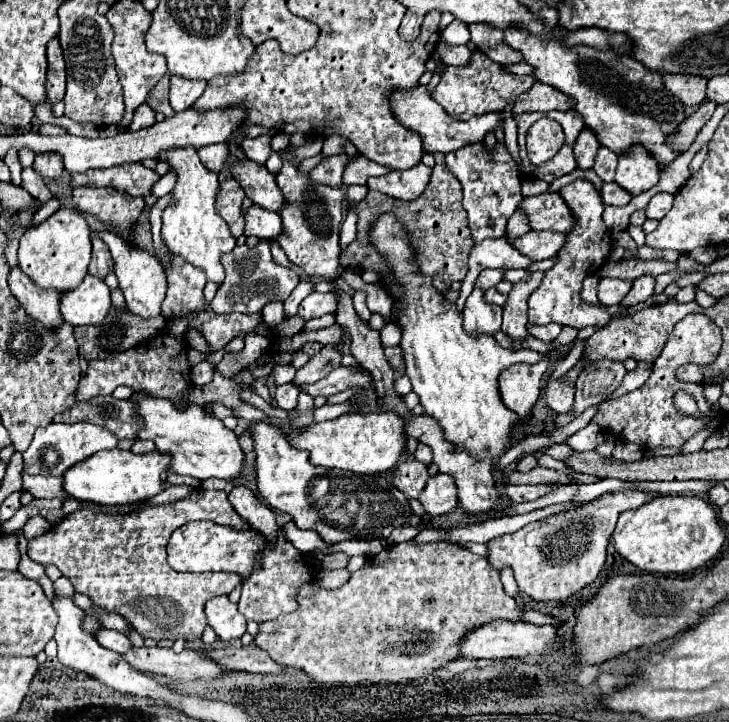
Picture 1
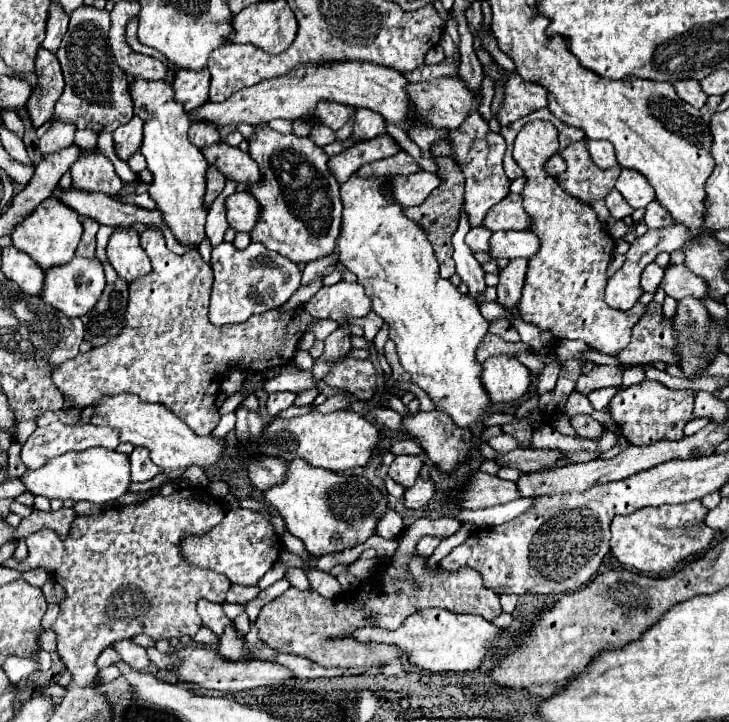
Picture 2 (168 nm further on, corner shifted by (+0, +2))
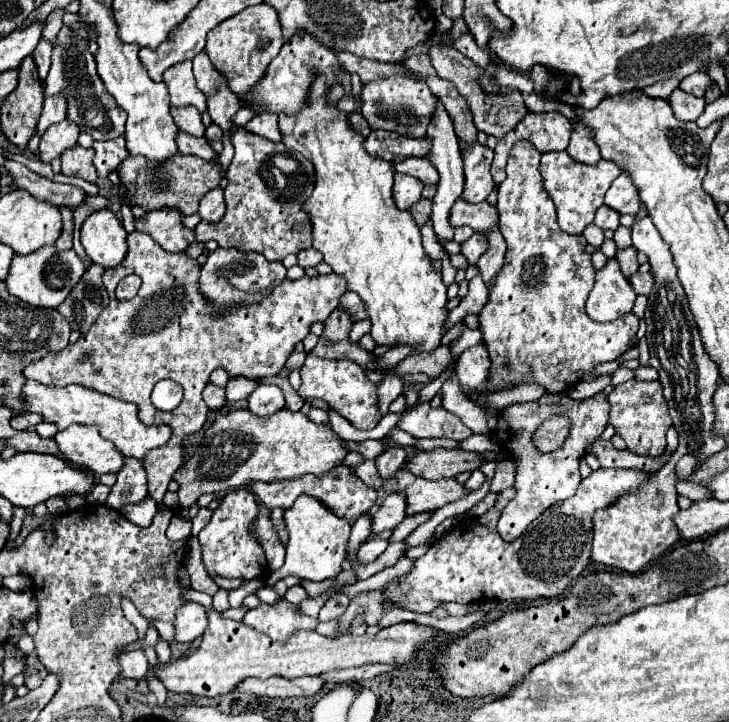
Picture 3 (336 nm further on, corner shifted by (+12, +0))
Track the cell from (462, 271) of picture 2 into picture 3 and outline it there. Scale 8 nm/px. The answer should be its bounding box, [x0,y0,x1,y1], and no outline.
[426,112,464,240]

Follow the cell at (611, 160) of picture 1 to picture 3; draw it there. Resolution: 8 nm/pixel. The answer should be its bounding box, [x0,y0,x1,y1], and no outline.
[566,124,600,164]

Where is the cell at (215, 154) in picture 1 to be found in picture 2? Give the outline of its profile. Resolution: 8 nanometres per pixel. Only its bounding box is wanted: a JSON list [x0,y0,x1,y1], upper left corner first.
[190,124,220,150]

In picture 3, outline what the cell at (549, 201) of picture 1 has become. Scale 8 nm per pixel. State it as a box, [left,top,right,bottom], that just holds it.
[450,198,498,232]

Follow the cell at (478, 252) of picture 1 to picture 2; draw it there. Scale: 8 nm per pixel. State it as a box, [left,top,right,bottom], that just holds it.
[466,226,492,252]

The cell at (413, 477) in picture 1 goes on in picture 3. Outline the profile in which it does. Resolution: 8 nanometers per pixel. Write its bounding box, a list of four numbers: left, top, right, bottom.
[376,446,406,478]

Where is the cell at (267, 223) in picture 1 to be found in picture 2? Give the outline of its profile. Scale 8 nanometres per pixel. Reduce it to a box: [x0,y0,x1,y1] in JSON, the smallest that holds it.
[226,192,260,232]

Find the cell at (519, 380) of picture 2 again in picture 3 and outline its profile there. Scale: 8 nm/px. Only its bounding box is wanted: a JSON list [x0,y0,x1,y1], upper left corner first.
[456,344,490,390]

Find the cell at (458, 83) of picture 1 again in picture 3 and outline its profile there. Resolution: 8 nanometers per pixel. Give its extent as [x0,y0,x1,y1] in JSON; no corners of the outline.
[360,74,436,138]

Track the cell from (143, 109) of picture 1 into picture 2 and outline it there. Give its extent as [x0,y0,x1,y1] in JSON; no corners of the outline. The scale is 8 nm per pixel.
[114,116,142,160]

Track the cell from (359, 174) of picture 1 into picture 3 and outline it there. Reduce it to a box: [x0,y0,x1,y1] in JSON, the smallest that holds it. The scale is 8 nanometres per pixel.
[392,158,438,184]

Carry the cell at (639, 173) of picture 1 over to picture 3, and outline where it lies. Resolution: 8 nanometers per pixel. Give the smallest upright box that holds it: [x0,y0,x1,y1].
[604,172,642,214]

